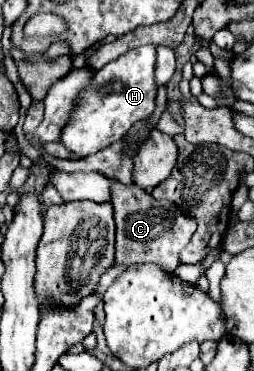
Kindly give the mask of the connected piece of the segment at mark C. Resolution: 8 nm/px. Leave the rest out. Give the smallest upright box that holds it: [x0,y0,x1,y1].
[111,180,197,272]

